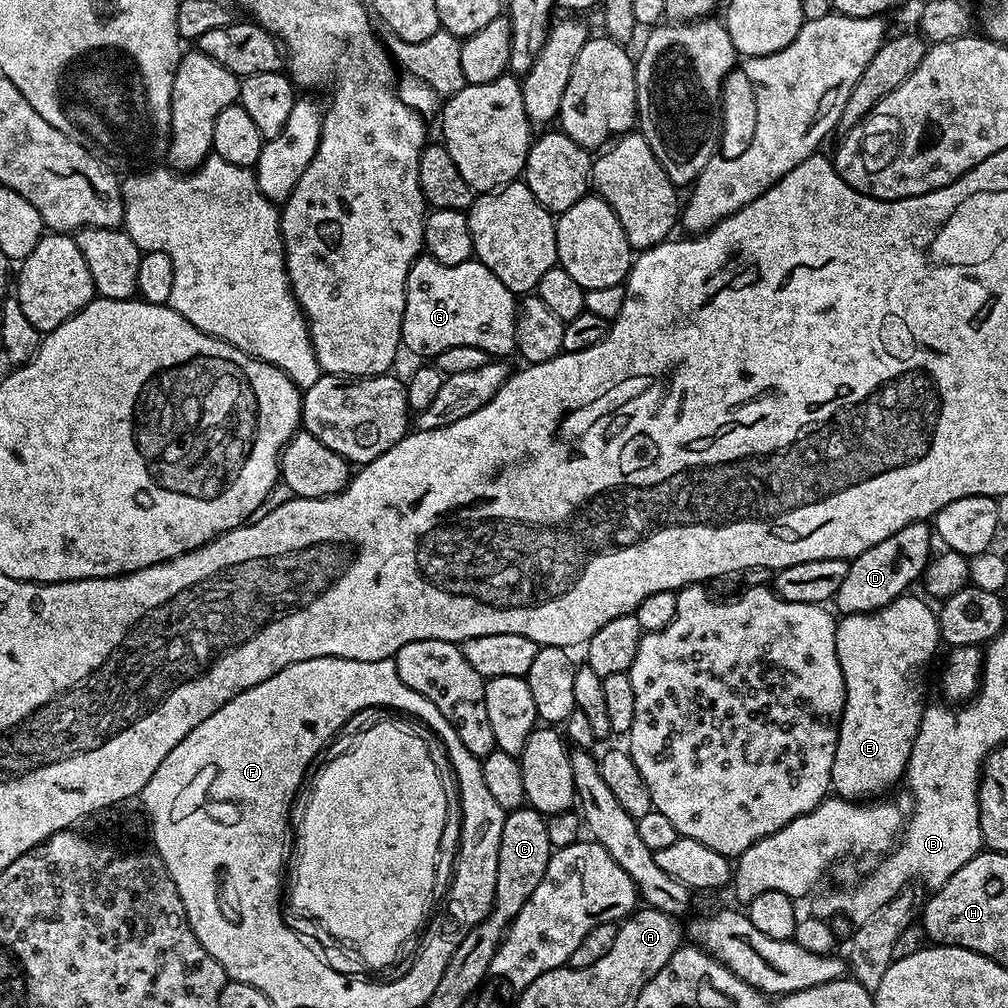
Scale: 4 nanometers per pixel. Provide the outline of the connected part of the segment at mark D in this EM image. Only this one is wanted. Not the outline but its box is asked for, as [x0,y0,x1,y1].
[834,523,934,616]

